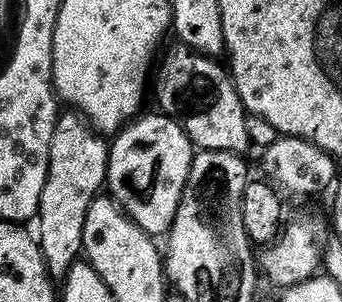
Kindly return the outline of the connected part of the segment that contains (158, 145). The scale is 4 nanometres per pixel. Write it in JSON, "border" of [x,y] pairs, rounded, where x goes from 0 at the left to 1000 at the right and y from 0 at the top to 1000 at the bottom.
{"border":[[[465,368],[427,374],[377,401],[325,457],[310,626],[380,728],[456,791],[503,752],[556,579],[567,483],[518,401]]]}

